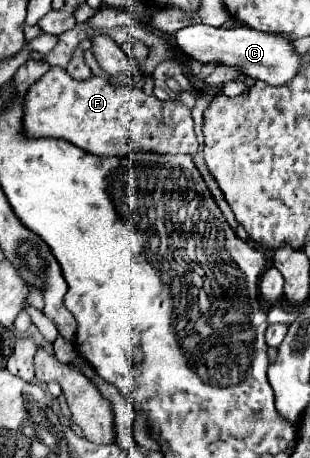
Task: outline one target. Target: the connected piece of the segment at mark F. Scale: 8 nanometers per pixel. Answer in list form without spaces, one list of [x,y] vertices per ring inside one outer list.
[[[53,66],[47,74],[43,74],[25,94],[23,102],[23,134],[29,138],[61,138],[67,140],[81,150],[97,156],[123,156],[135,150],[157,150],[159,154],[189,154],[193,156],[199,150],[197,136],[193,132],[191,112],[179,102],[161,102],[155,96],[143,94],[137,86],[121,86],[115,88],[103,78],[89,80],[73,80],[65,68]]]

